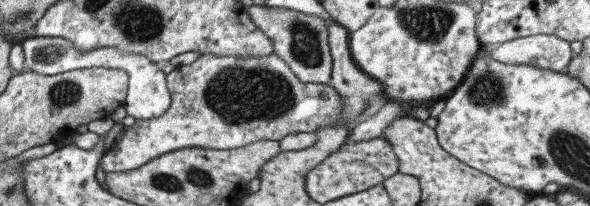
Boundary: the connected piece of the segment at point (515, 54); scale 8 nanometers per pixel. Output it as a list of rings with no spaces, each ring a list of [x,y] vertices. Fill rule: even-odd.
[[[549,34],[518,37],[487,50],[502,64],[531,64],[552,72],[563,72],[574,55],[565,40]]]

